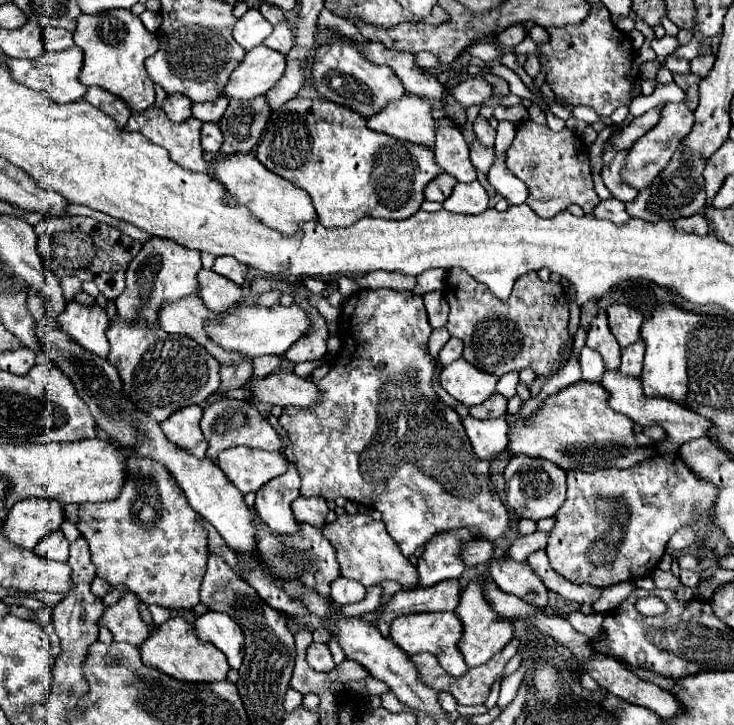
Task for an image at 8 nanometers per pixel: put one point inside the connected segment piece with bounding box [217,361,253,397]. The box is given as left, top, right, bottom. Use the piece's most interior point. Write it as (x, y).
(233, 377)

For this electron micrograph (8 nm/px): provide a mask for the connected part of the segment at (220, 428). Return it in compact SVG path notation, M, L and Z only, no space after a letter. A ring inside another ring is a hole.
M219 399L213 405L209 405L203 411L203 419L199 423L203 437L207 439L209 447L207 447L207 459L211 459L213 463L217 463L217 455L223 449L229 447L251 447L251 449L267 449L267 451L275 451L281 449L281 437L277 435L277 431L269 425L269 421L249 403L249 401L237 401L237 399Z

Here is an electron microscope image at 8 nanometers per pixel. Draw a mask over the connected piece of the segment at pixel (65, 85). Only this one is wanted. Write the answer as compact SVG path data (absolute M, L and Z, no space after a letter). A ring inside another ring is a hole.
M71 47L65 51L55 51L55 53L45 51L37 59L9 59L7 63L9 63L13 77L19 83L23 83L35 91L43 91L53 103L81 101L83 95L87 93L87 87L77 81L77 75L83 65L83 51L79 47Z

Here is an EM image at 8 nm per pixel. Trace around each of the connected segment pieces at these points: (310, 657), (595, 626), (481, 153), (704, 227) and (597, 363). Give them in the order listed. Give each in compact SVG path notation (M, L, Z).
M311 643L307 647L307 663L315 671L331 671L335 667L333 655L325 643Z
M571 613L571 615L565 615L567 621L573 623L575 629L583 631L583 635L587 635L589 639L595 639L601 631L601 625L603 625L603 613L591 613L591 615L583 615L583 613Z
M473 139L469 145L469 155L471 155L471 163L475 165L475 169L483 171L487 175L495 161L495 149L481 145L479 139Z
M703 213L683 217L675 225L677 225L677 229L683 229L685 233L695 233L695 235L707 235L709 233L709 221L705 219Z
M583 347L579 363L581 363L581 371L583 371L583 381L601 381L605 367L603 367L599 353L595 353L589 347Z

